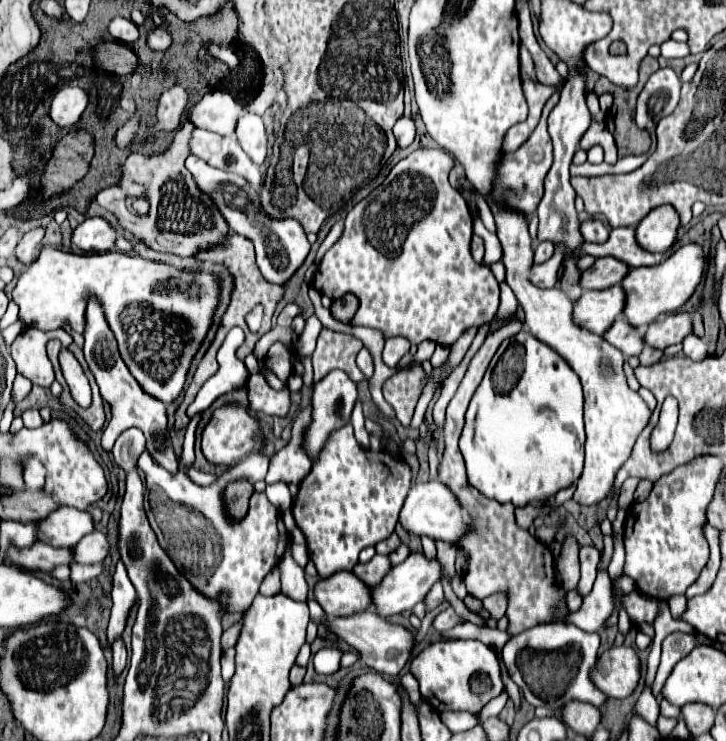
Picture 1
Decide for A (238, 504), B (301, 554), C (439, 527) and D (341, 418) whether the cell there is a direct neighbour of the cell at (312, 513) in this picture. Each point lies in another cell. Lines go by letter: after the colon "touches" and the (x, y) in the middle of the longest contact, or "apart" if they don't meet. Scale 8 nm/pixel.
A: apart
B: touches (308, 552)
C: touches (403, 504)
D: touches (327, 440)

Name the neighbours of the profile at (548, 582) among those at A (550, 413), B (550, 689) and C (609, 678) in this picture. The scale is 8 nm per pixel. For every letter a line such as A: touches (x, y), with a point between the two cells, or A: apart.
A: touches (474, 486)
B: touches (531, 627)
C: apart

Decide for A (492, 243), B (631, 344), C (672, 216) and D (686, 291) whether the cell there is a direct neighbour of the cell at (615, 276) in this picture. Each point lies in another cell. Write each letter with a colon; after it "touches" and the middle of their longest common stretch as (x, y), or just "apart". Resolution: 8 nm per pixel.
A: apart
B: apart
C: apart
D: touches (624, 275)

